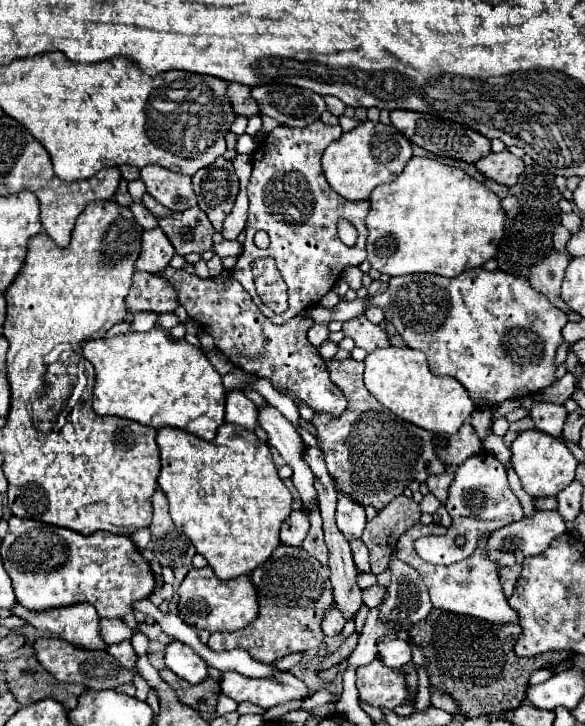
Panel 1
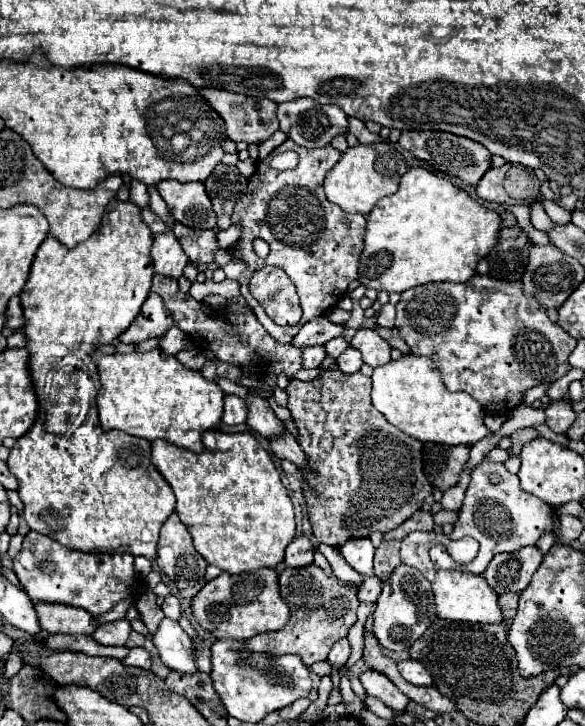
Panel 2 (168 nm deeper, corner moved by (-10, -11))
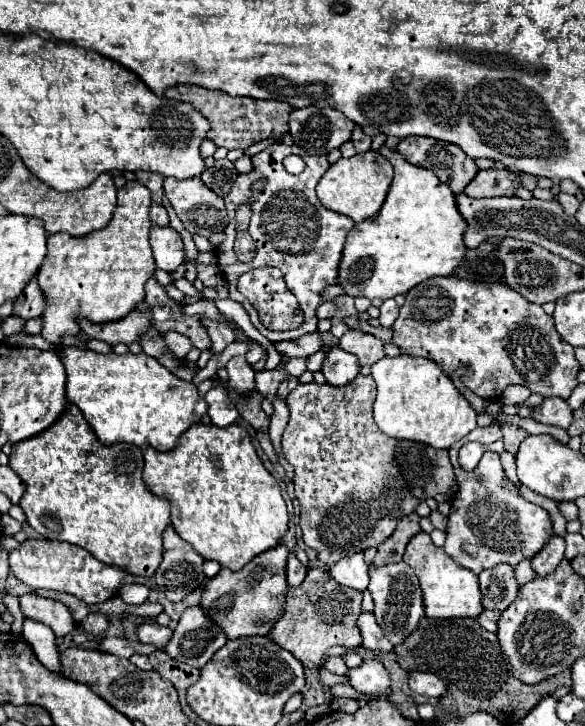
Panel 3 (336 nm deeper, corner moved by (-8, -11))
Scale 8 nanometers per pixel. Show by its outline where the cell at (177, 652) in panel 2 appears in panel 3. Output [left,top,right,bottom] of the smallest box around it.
[136,623,172,649]

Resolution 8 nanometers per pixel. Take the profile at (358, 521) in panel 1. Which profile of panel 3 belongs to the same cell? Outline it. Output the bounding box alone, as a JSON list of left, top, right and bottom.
[328,553,368,591]

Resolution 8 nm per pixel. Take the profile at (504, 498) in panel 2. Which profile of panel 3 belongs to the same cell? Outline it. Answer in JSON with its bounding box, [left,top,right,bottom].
[444,423,552,575]

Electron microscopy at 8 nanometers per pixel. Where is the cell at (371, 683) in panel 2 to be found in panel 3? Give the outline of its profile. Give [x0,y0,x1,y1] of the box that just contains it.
[346,659,390,695]

